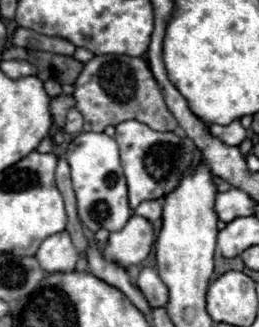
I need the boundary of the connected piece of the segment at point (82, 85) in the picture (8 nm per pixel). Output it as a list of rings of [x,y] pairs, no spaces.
[[[97,55],[85,63],[81,75],[75,81],[77,109],[85,119],[85,131],[103,131],[107,125],[119,125],[121,121],[141,121],[155,131],[177,131],[179,125],[167,109],[161,89],[155,83],[149,65],[141,57],[129,55]]]

